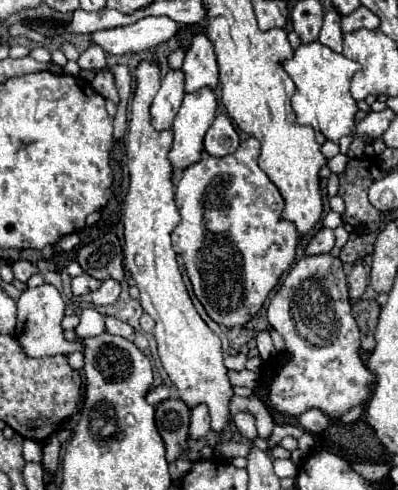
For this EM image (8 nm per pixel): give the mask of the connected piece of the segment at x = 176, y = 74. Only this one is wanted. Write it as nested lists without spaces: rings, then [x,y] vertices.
[[[169,70],[169,74],[163,78],[161,88],[157,90],[153,104],[151,104],[151,126],[157,132],[171,130],[173,120],[177,116],[177,110],[183,102],[185,90],[183,90],[183,72],[181,70]]]

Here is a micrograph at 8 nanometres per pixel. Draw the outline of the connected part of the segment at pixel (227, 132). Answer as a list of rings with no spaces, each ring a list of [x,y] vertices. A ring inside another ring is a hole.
[[[219,114],[205,134],[205,152],[213,156],[227,156],[239,148],[239,136],[225,114]]]

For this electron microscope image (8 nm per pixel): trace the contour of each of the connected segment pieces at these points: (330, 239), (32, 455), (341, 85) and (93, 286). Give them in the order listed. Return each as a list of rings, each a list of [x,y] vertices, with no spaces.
[[[321,228],[313,240],[307,244],[307,254],[327,254],[335,246],[335,234],[331,228]]]
[[[23,442],[23,458],[25,462],[41,462],[41,446],[37,446],[37,442]]]
[[[311,42],[311,44],[299,44],[293,58],[283,60],[281,64],[297,86],[291,100],[293,110],[297,114],[297,122],[313,126],[313,130],[323,132],[325,138],[333,142],[339,142],[341,136],[355,130],[355,114],[359,108],[357,102],[351,98],[349,86],[353,74],[361,68],[357,66],[357,62],[345,58],[343,54],[333,52],[321,42]]]
[[[81,274],[81,276],[75,276],[71,280],[71,286],[73,286],[73,294],[75,296],[85,296],[85,294],[97,290],[101,286],[101,282],[95,280],[95,278],[91,278],[89,274]]]

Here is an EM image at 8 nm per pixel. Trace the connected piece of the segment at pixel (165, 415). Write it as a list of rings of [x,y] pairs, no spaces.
[[[169,398],[157,406],[155,424],[167,448],[167,462],[177,460],[187,448],[189,408],[179,398]]]

